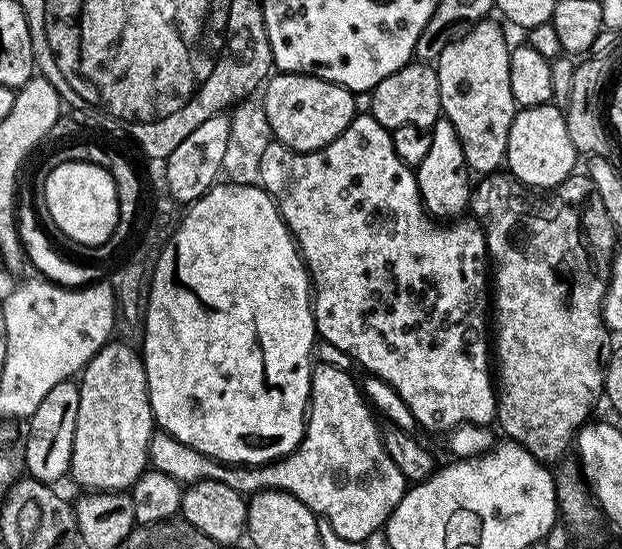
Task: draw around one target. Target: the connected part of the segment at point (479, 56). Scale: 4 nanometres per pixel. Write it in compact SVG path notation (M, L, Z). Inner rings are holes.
M487 18L464 38L449 44L436 62L442 116L452 122L464 146L466 166L474 174L497 173L506 158L508 130L516 111L510 81L510 49L501 26L494 18Z

